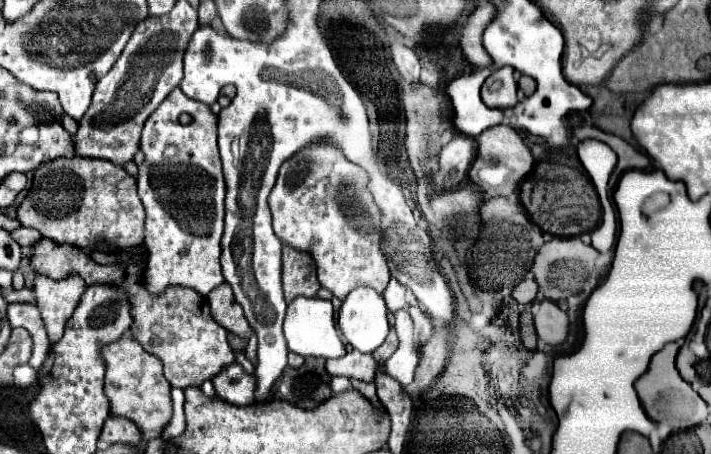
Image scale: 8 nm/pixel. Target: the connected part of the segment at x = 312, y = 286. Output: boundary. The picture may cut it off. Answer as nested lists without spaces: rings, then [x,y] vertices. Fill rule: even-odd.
[[[288,245],[282,247],[282,283],[284,283],[284,297],[286,303],[292,299],[304,295],[314,297],[320,289],[320,283],[316,279],[316,267],[314,259],[298,249],[292,249]]]

